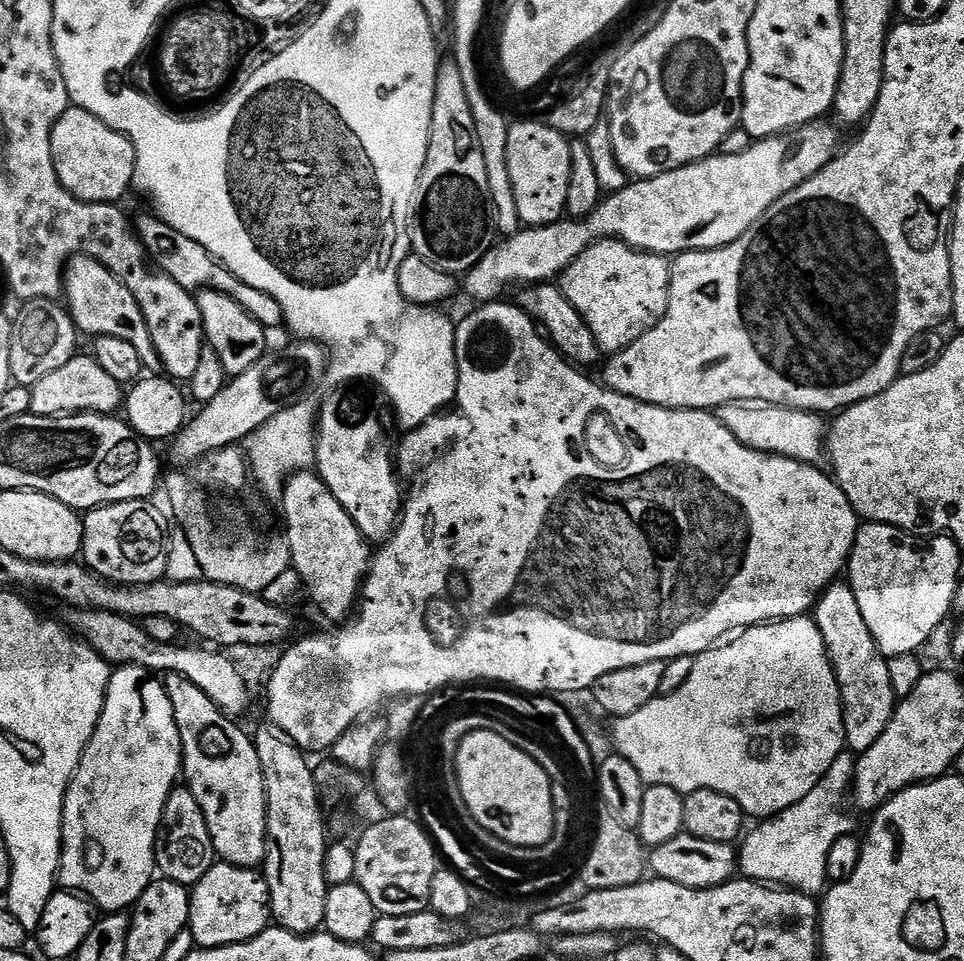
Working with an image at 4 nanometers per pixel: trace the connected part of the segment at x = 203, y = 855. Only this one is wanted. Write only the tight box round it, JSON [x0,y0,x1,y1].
[156,786,218,886]

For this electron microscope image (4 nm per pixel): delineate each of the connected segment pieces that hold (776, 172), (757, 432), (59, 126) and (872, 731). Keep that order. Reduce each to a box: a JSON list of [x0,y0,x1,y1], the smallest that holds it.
[[462,122,837,306],[714,402,826,465],[52,106,136,204],[814,582,898,753]]

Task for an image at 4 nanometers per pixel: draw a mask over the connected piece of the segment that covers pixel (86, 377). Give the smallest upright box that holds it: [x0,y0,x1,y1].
[28,354,126,416]

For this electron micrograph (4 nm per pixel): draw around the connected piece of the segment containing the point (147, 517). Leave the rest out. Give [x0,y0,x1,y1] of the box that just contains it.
[82,500,172,586]

